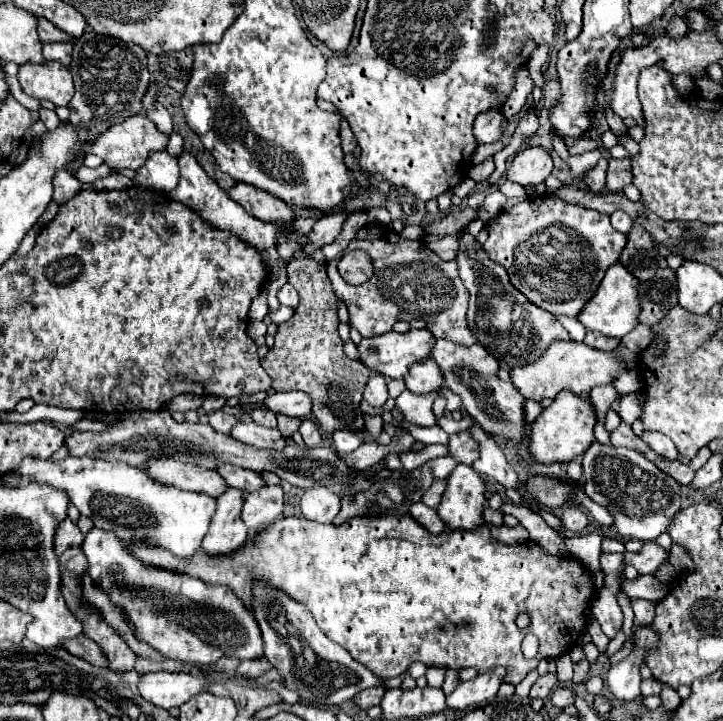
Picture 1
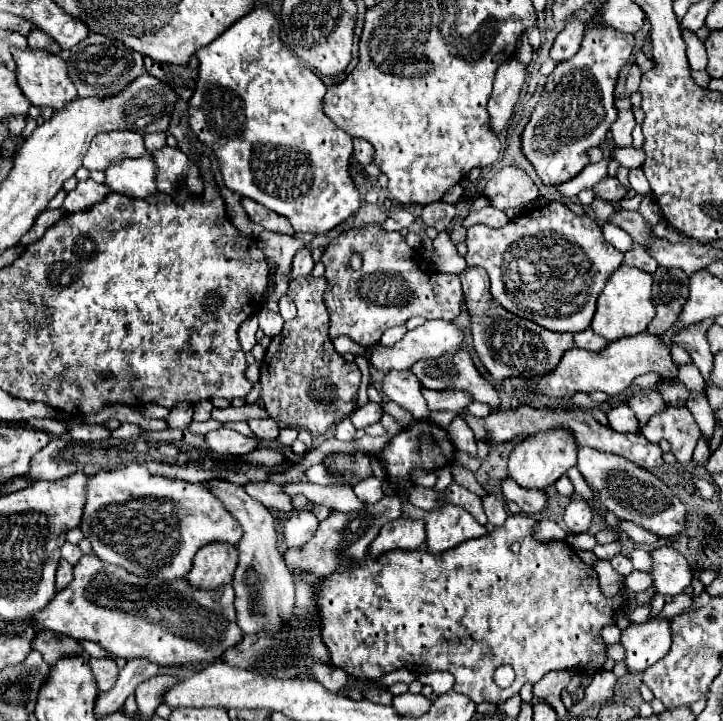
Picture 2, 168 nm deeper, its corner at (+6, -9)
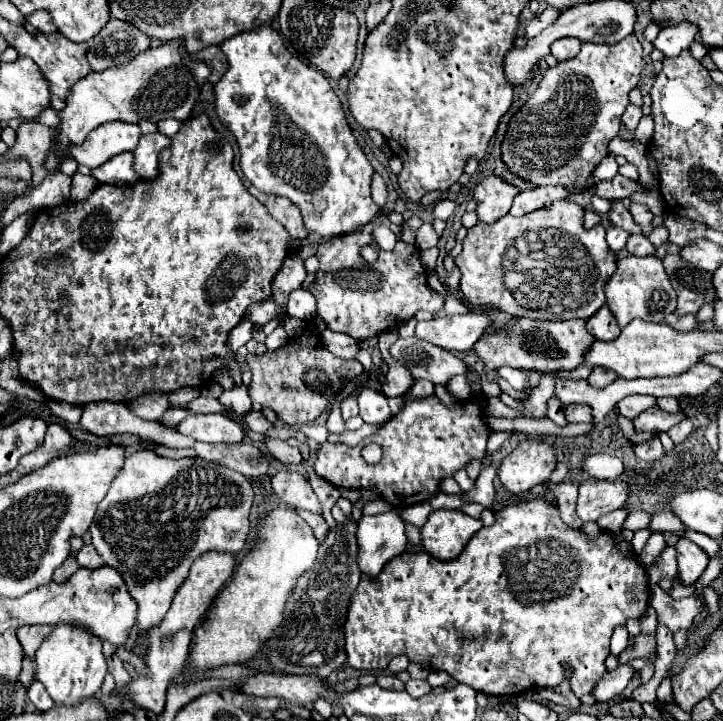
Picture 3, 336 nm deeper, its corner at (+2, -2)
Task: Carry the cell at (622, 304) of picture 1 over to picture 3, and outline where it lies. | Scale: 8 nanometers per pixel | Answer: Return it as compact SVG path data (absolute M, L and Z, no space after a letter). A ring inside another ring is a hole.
M628 255L618 261L618 269L612 275L612 279L608 281L606 297L608 297L608 307L612 307L620 327L624 327L632 319L662 323L666 315L674 313L678 295L676 295L674 287L670 285L670 279L666 275L662 259L658 255L646 255L646 257Z

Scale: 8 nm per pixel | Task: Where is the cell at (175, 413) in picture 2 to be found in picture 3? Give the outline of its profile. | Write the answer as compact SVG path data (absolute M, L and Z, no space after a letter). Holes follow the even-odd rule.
M182 387L178 391L172 391L170 393L170 405L172 407L182 407L182 405L188 405L194 397L200 395L200 389L196 387Z

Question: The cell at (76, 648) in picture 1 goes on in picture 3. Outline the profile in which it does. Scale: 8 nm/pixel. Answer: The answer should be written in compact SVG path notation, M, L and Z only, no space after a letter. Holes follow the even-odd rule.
M24 625L16 631L18 641L26 653L26 657L34 657L36 649L40 647L40 643L44 641L44 637L50 633L50 629L46 625Z

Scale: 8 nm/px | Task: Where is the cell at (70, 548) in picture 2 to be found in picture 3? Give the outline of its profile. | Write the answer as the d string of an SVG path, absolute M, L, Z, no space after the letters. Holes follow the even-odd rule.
M84 545L78 553L78 563L80 567L88 567L88 569L100 569L106 563L100 559L100 555L96 553L96 549L92 545Z

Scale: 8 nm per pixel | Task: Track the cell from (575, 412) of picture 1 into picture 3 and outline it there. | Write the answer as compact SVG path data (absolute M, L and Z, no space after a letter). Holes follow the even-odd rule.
M524 441L508 457L502 459L498 479L506 491L518 495L548 481L554 467L556 459L550 445Z

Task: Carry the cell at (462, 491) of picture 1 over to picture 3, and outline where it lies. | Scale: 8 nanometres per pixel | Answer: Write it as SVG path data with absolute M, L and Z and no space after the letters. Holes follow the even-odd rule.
M432 511L420 531L424 551L434 559L452 561L462 553L478 529L482 529L482 521L472 519L462 511Z

